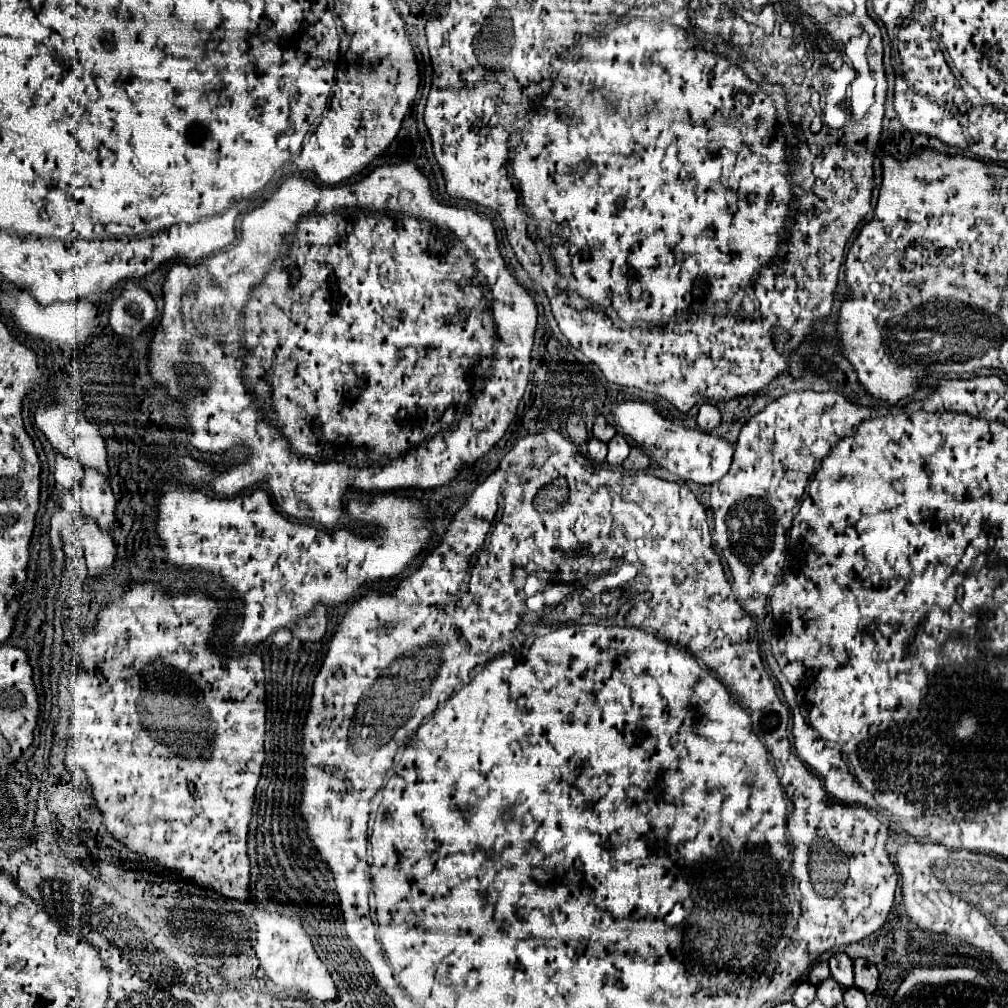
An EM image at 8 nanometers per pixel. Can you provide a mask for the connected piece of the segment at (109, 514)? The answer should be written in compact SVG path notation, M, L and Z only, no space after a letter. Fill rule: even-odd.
M85 468L85 478L73 487L72 495L80 501L85 516L95 518L103 530L111 530L115 520L115 496L105 474L95 468Z

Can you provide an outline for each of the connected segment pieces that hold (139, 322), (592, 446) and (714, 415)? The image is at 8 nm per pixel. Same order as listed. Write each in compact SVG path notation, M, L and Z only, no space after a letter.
M125 282L119 298L111 302L109 326L121 336L139 336L157 316L155 300L135 282Z
M593 436L593 438L589 440L589 456L591 456L595 462L603 464L605 458L607 458L607 444L601 444L601 440L597 440L597 438Z
M707 402L699 408L699 414L697 414L697 428L699 430L705 430L705 432L711 432L715 426L721 424L721 412L715 404Z

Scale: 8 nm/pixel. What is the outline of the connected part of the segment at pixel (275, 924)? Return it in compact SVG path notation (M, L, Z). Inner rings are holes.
M253 910L253 920L257 926L257 958L265 968L267 976L281 988L305 992L315 1000L333 1000L337 996L337 988L327 972L327 966L319 960L313 944L297 920L289 920L283 914Z

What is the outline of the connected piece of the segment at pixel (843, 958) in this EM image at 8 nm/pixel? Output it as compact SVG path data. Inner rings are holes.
M837 952L829 958L829 968L831 968L831 976L843 986L849 988L853 986L853 962L845 952Z

